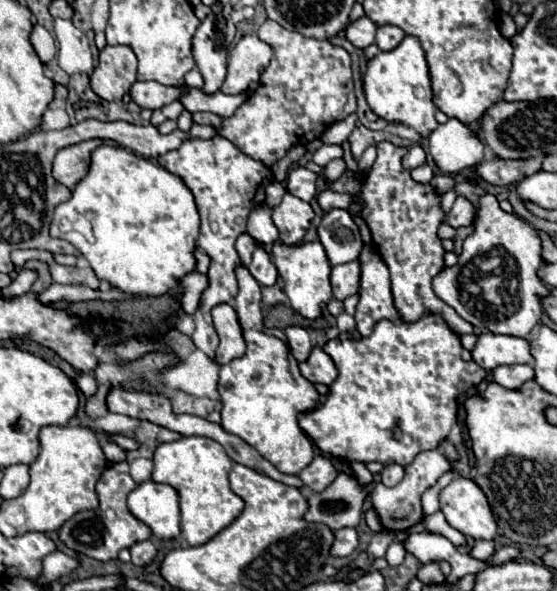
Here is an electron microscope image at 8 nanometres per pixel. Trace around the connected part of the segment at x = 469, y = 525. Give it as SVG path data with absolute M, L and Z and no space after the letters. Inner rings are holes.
M455 477L439 493L441 511L447 523L465 537L495 539L497 523L481 487L469 477Z

